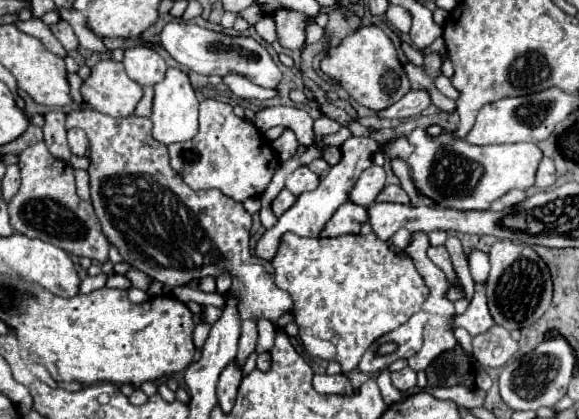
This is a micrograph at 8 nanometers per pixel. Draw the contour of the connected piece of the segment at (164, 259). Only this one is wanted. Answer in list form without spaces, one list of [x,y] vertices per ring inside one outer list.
[[[89,108],[85,112],[69,112],[67,126],[85,130],[89,138],[91,164],[87,172],[91,178],[91,202],[101,222],[103,234],[121,252],[125,262],[165,286],[185,286],[205,276],[217,278],[219,270],[229,272],[231,278],[239,282],[231,294],[237,298],[241,320],[254,318],[275,322],[279,316],[289,312],[293,300],[285,290],[279,290],[273,284],[273,266],[267,260],[251,256],[251,250],[247,246],[251,238],[251,214],[243,208],[243,204],[227,198],[219,190],[191,190],[169,166],[167,146],[151,136],[151,118],[113,118]]]

